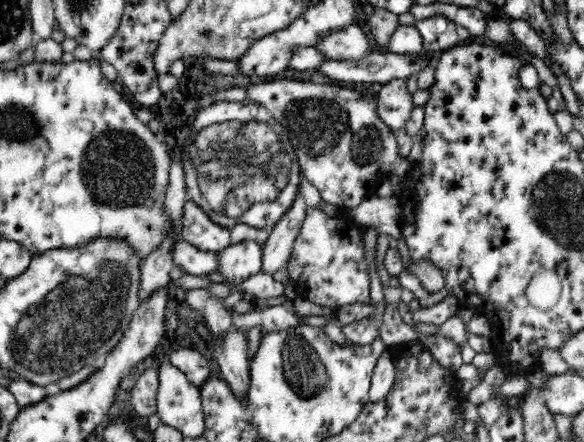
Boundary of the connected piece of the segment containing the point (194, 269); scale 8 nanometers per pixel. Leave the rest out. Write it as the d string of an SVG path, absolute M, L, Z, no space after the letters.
M181 234L176 235L172 244L172 265L187 275L200 277L203 274L218 272L218 253L198 250L183 240Z

